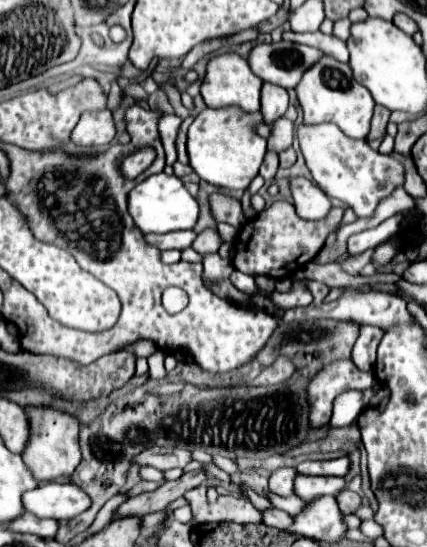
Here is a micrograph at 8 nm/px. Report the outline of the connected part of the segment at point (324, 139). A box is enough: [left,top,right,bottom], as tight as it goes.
[298,123,404,219]

